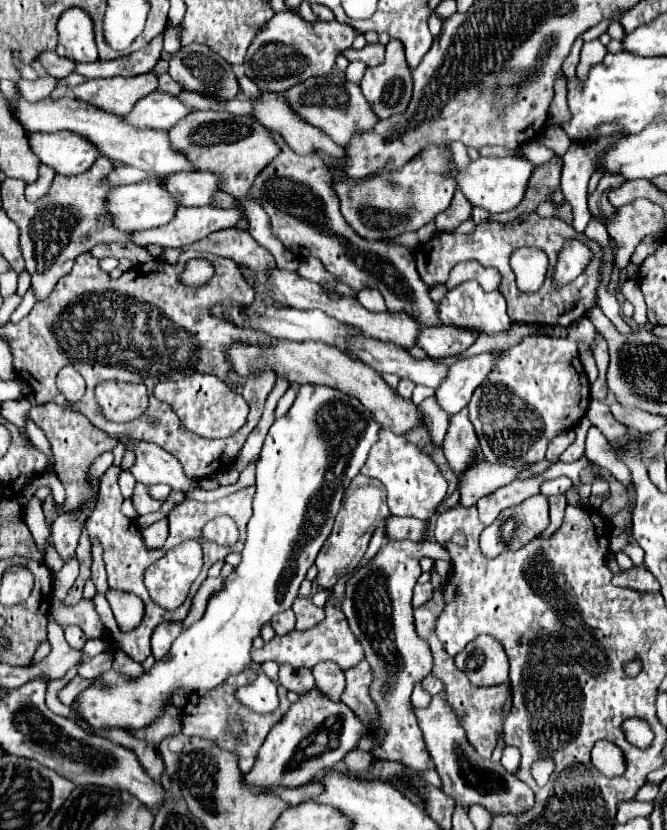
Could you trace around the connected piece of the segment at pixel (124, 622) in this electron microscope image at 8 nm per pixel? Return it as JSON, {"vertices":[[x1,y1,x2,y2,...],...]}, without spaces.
{"vertices":[[108,590,106,594,110,606,112,606,112,612,114,612,114,618,118,622,118,628,122,632,128,632,128,630,134,630,140,620,142,620,142,614,144,614,144,604,142,600,136,596,136,594,126,594,126,592,118,592,118,590]]}

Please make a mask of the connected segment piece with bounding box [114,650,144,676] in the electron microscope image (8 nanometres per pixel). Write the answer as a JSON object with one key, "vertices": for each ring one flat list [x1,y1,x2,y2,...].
{"vertices":[[122,650,114,656,114,668,120,670,120,672,124,672,124,674,130,674,130,676,138,676,144,670,136,660,132,660,130,656,126,656]]}

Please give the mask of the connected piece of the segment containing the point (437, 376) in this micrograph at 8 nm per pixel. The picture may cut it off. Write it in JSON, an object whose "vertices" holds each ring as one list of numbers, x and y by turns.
{"vertices":[[364,334,356,336,356,340,348,344,348,352,350,356,362,360,380,374,392,372,398,374,400,378,412,380,414,384,426,384,432,388,438,388,438,384,448,372,448,368,434,358,416,360,410,356,406,348,400,348,398,344,384,344]]}

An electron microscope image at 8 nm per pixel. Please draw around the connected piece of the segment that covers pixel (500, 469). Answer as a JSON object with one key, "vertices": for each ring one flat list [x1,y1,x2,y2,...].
{"vertices":[[482,462,464,474,464,484,460,484,460,504,462,506,474,506,482,496,488,496,490,492,498,490,500,486,506,486,518,478,522,470,530,468,530,464,522,464,518,468,508,468,508,466,496,466,490,462]]}

